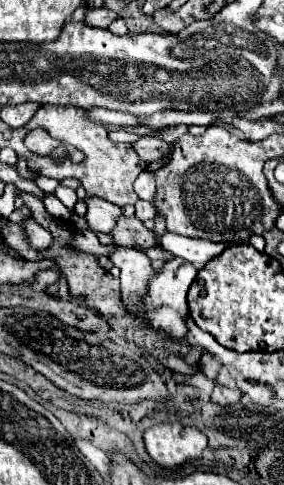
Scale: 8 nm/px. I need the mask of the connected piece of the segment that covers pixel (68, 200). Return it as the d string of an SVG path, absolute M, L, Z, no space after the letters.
M59 185L59 187L55 189L55 197L57 197L65 207L69 207L69 209L73 211L73 207L75 207L75 203L77 203L77 195L75 195L73 189L67 189L67 187Z

